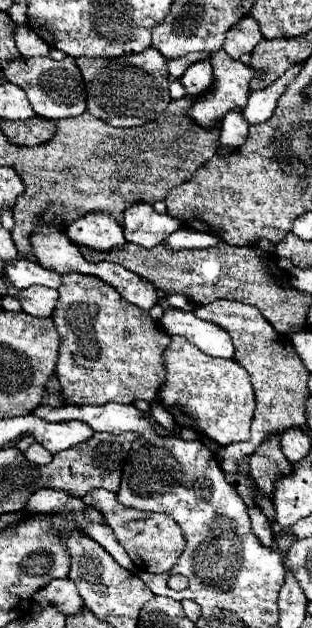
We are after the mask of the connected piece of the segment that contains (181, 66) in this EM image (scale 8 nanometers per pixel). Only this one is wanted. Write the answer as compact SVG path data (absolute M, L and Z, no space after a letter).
M189 53L185 57L179 57L175 61L169 61L169 73L177 79L181 79L181 75L187 71L189 65L193 65L195 61L201 61L201 59L207 59L209 53Z

